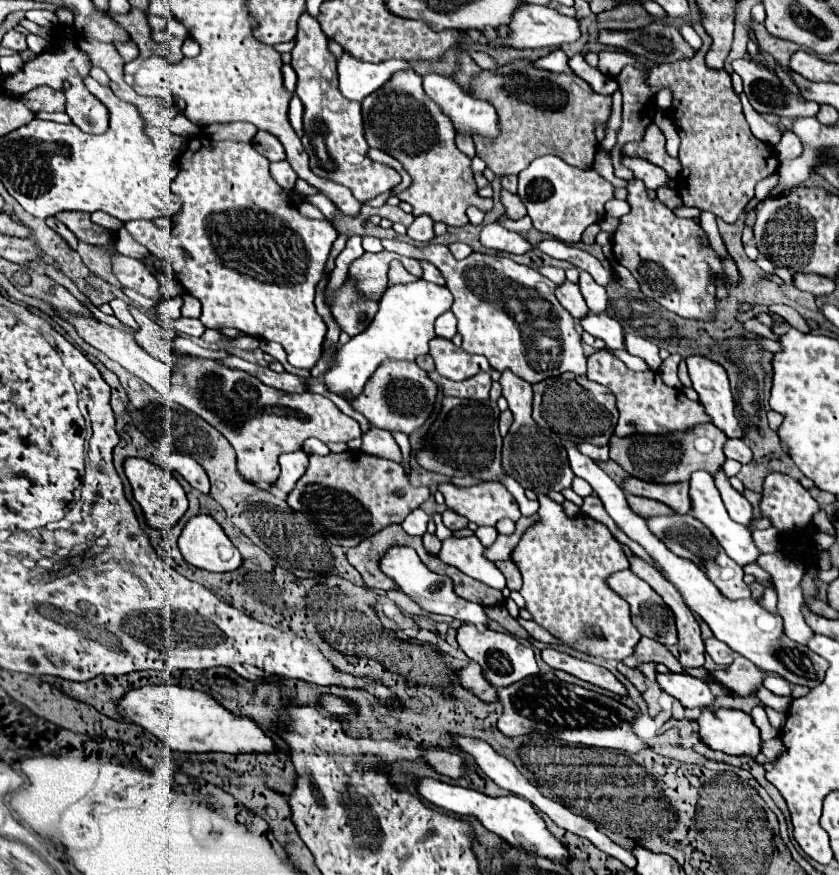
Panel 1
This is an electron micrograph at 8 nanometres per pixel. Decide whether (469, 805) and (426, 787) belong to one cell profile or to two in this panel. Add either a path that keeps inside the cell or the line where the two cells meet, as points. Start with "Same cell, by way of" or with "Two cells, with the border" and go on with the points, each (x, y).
Same cell, by way of (448, 798)

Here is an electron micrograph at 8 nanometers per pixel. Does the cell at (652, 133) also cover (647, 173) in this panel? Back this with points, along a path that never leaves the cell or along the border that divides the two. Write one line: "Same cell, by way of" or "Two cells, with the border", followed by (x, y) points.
Two cells, with the border (623, 154), (636, 156), (656, 164), (665, 170), (670, 179)

